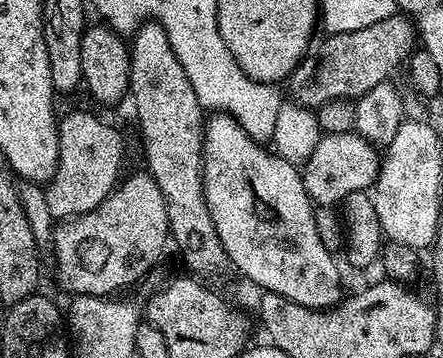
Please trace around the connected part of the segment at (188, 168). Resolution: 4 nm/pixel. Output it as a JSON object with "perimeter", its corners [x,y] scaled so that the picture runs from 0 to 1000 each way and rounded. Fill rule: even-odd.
{"perimeter":[[[327,56],[312,73],[291,117],[293,140],[293,257],[291,279],[302,279],[302,316],[312,324],[312,360],[321,369],[321,399],[330,422],[330,461],[339,492],[352,500],[361,534],[370,545],[370,567],[379,578],[379,623],[391,682],[402,682],[411,718],[431,765],[449,777],[483,774],[508,751],[521,749],[519,715],[506,701],[506,679],[497,679],[497,656],[488,645],[488,623],[470,589],[470,567],[456,520],[456,377],[460,369],[460,307],[451,277],[442,277],[442,254],[433,254],[433,232],[424,232],[424,209],[415,209],[415,187],[406,187],[406,165],[388,142],[388,120],[379,120],[379,98],[357,59]]]}

